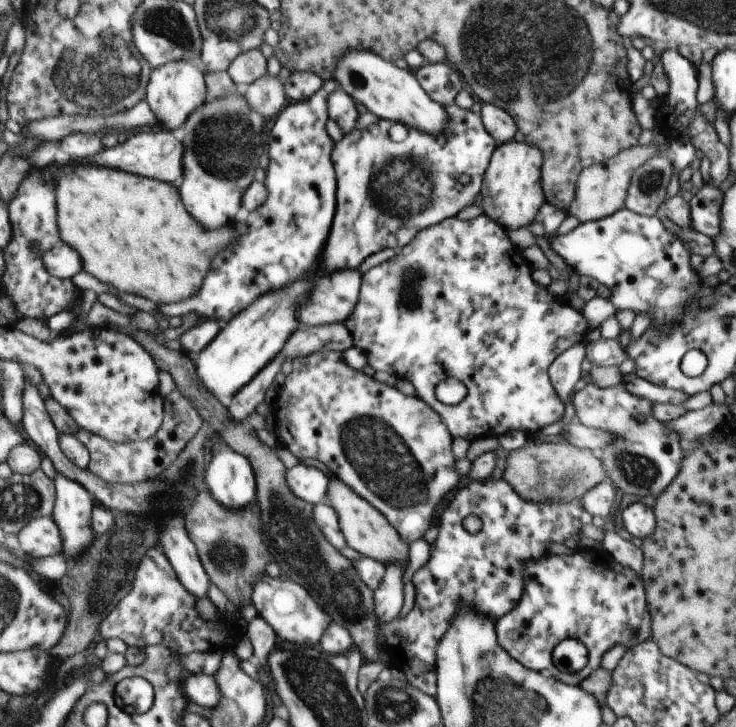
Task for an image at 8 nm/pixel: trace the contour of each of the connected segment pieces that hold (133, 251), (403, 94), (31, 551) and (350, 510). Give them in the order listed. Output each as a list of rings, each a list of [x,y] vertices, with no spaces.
[[[75,160],[74,168],[70,162],[65,163],[65,167],[61,167],[60,164],[61,163],[53,162],[49,167],[39,171],[42,172],[43,178],[47,180],[57,179],[58,224],[60,226],[62,240],[79,252],[82,256],[84,270],[86,272],[90,273],[99,281],[116,287],[118,290],[142,296],[152,300],[157,305],[186,301],[201,292],[205,279],[207,278],[209,271],[211,271],[211,267],[213,267],[214,258],[218,255],[218,252],[226,249],[236,240],[236,237],[240,236],[235,225],[216,229],[208,229],[206,226],[203,226],[196,218],[193,218],[193,215],[187,210],[187,207],[182,201],[182,193],[178,188],[175,188],[173,184],[170,184],[170,182],[152,179],[151,177],[145,177],[143,175],[139,176],[131,172],[128,173],[123,170],[103,166],[91,166],[91,170],[89,170],[89,162],[82,162],[82,164],[79,165],[77,160]]]
[[[360,49],[347,51],[340,56],[334,66],[334,79],[339,83],[339,89],[344,90],[350,97],[361,102],[369,112],[372,112],[379,119],[385,119],[391,123],[399,122],[406,128],[415,129],[430,135],[441,135],[449,126],[449,117],[446,108],[434,101],[418,83],[413,70],[397,68],[393,63],[383,59],[370,50]]]
[[[53,516],[32,520],[20,530],[18,538],[21,550],[35,558],[61,555],[64,549],[62,532]]]
[[[335,477],[331,478],[327,485],[326,496],[337,515],[338,525],[347,546],[357,551],[359,555],[372,558],[382,565],[396,563],[404,570],[409,544],[399,536],[394,525],[383,516],[383,513]]]

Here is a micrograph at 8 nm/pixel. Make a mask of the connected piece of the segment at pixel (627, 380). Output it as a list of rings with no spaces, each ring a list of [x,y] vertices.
[[[634,372],[621,375],[621,380],[632,395],[648,400],[652,405],[655,403],[682,405],[689,397],[684,392],[648,383],[647,380],[639,378]]]

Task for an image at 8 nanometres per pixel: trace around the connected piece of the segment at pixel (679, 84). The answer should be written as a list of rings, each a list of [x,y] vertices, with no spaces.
[[[668,48],[659,58],[668,80],[668,93],[662,99],[663,114],[668,115],[663,118],[675,130],[675,135],[679,135],[680,129],[686,132],[694,110],[698,108],[695,99],[697,70],[675,48]]]

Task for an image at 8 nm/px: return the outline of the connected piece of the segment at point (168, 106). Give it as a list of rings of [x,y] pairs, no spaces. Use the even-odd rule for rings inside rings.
[[[175,61],[156,67],[152,72],[147,85],[146,101],[153,109],[159,124],[172,131],[186,123],[190,114],[207,101],[207,95],[208,86],[204,67],[191,61]]]

